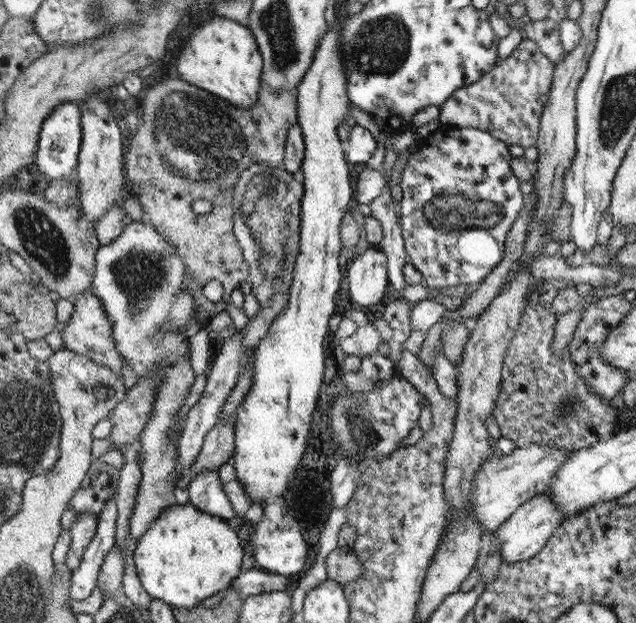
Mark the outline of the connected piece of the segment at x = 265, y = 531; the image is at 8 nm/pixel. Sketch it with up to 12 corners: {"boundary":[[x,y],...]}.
{"boundary":[[283,501],[254,523],[258,569],[288,576],[308,545]]}

